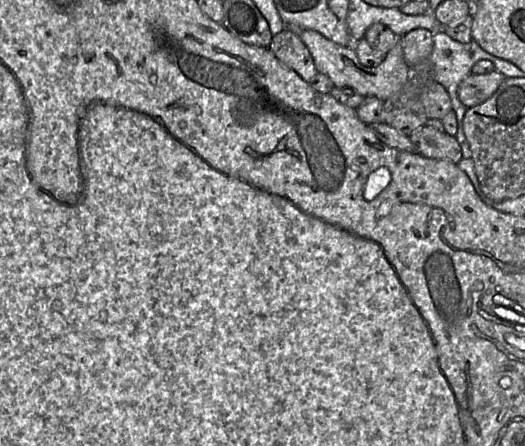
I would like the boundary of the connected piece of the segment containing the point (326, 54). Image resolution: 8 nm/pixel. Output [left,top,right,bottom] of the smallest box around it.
[286,25,411,101]

